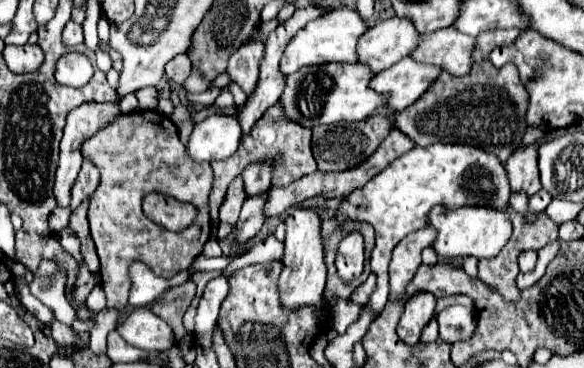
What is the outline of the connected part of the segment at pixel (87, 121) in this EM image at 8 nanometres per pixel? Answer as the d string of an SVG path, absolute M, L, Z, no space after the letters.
M84 103L76 109L72 109L68 113L66 119L66 127L64 127L64 137L60 141L60 163L58 163L58 171L56 171L56 185L54 185L54 195L60 207L70 205L70 185L76 179L80 165L82 165L82 145L86 139L90 139L94 133L98 133L100 129L108 127L116 117L120 115L120 103Z

